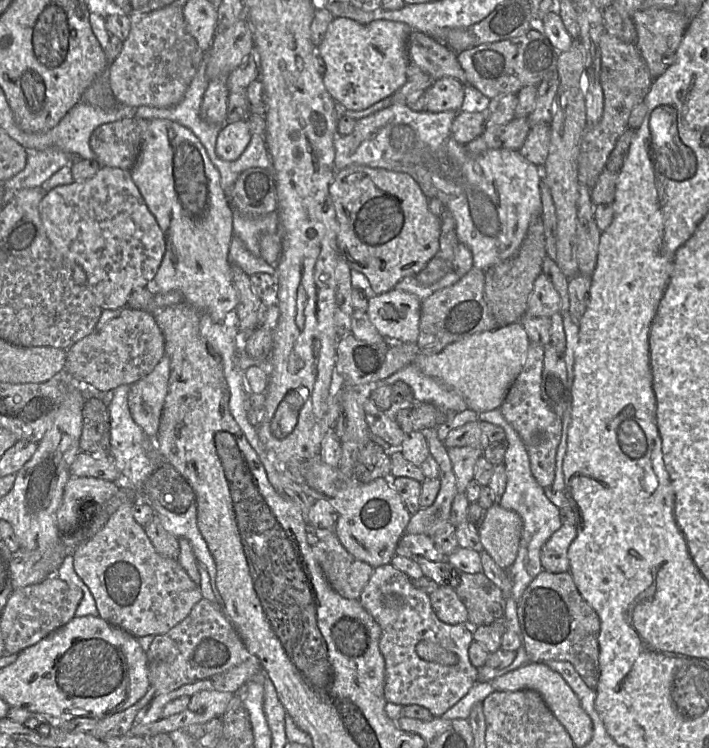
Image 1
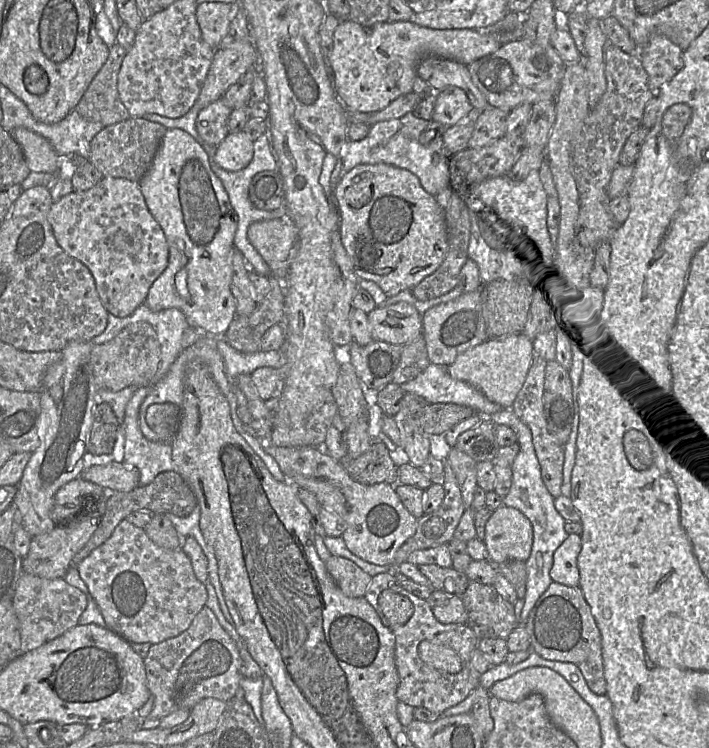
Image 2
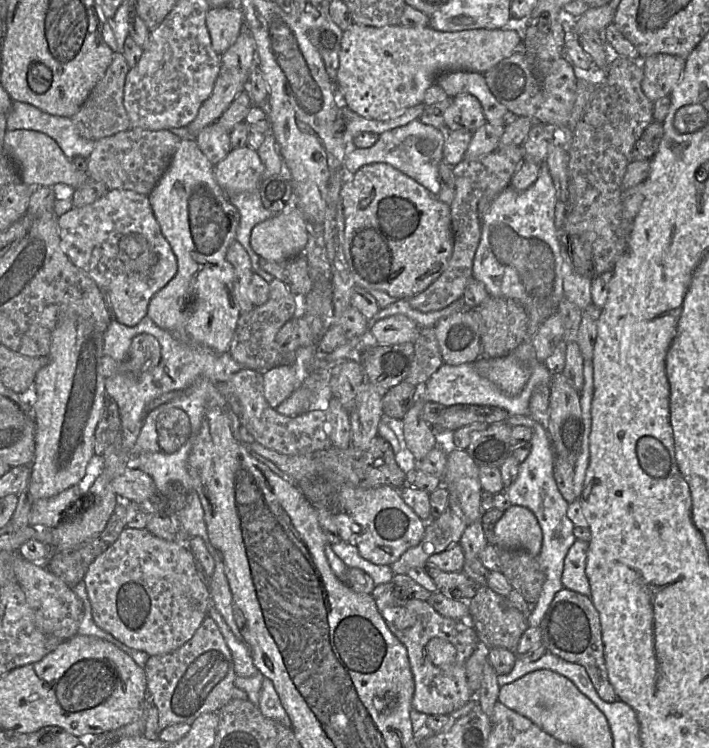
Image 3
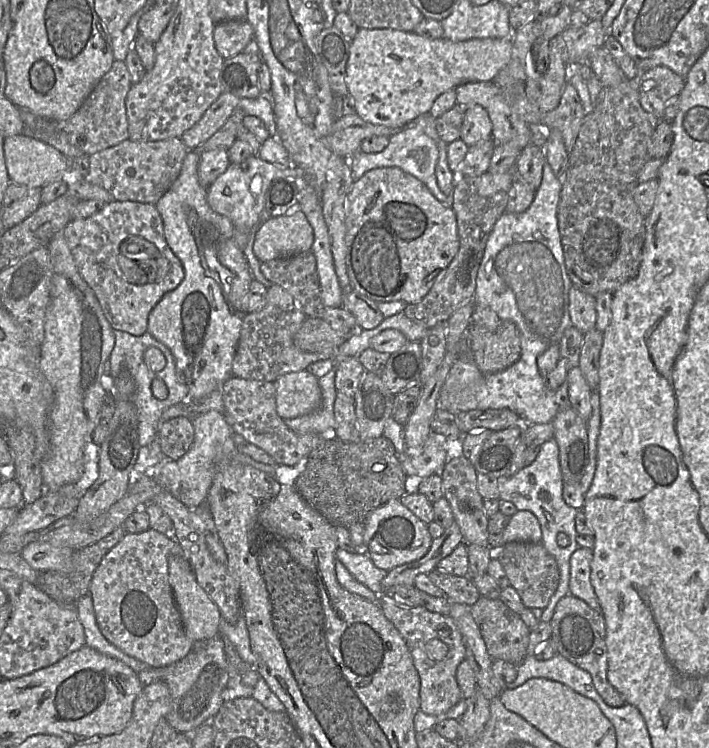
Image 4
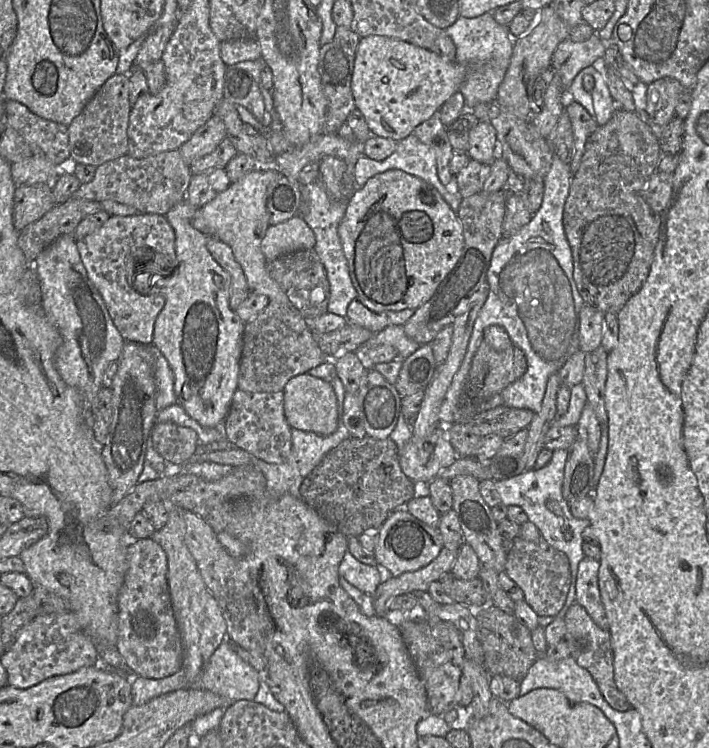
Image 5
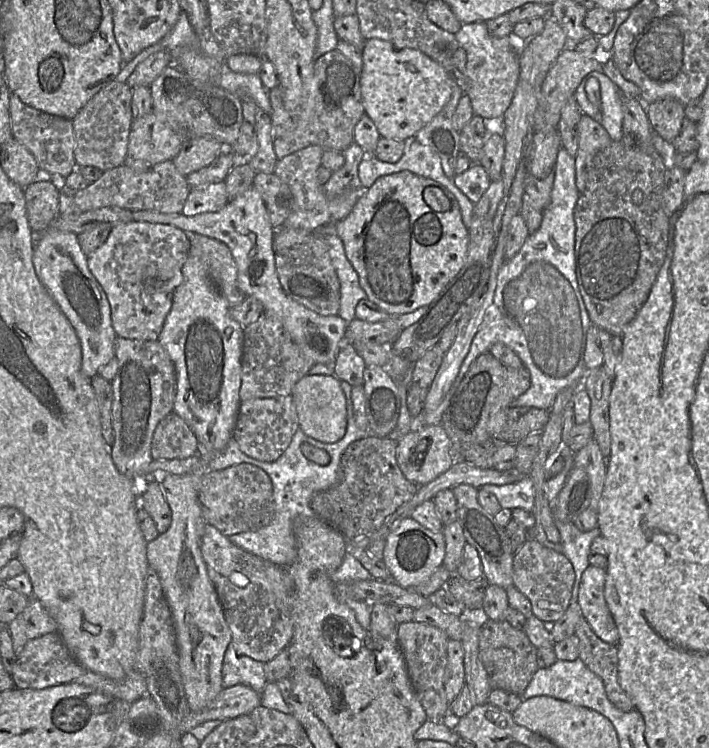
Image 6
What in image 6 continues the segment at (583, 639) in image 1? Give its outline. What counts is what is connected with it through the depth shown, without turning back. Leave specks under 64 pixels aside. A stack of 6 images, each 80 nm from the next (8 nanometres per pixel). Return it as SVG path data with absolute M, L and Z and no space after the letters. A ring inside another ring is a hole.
M584 617L579 620L574 636L579 640L579 659L602 679L610 702L623 712L636 710L619 683L616 646L601 640Z

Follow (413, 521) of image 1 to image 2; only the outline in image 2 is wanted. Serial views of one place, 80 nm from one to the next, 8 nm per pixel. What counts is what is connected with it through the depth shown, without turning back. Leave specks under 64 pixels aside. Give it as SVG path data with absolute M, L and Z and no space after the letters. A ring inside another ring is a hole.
M443 461L443 488L444 498L440 506L430 513L424 513L419 519L417 519L417 528L413 536L411 536L406 542L404 542L395 554L395 558L392 564L393 568L403 562L407 561L408 556L416 551L428 548L433 548L438 545L447 544L452 538L454 538L455 529L465 511L465 506L462 501L461 492L458 487L453 470L447 461Z

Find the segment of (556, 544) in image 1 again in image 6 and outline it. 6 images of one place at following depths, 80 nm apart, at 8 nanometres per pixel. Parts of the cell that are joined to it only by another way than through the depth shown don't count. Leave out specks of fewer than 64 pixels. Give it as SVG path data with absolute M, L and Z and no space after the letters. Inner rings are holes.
M590 564L582 574L577 602L595 634L617 646L619 632L604 597L605 577L605 569Z

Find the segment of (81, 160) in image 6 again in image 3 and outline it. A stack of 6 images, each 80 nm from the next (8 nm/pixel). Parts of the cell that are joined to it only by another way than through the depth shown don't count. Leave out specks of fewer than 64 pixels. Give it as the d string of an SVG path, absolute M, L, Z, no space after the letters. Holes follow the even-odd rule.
M114 52L113 60L102 79L95 85L78 112L71 118L79 134L98 141L118 132L128 130L130 120L123 104L124 86L130 68L122 52Z

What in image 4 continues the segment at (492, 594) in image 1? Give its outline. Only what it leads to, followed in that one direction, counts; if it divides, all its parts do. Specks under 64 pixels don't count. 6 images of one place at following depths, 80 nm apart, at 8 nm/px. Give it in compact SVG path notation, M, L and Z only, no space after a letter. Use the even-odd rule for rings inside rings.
M480 596L471 606L472 616L477 623L490 657L518 666L528 655L530 630L521 616L511 610L501 599Z

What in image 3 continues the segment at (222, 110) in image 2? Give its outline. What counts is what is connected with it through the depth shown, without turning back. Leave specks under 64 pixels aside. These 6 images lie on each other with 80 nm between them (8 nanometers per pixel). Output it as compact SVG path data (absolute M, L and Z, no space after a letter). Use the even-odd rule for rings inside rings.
M218 122L203 128L195 140L212 166L223 160L232 149L229 133Z

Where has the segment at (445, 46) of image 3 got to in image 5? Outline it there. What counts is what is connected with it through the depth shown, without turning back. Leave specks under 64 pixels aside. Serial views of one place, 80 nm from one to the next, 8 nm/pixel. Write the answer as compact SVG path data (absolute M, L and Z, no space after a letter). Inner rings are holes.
M381 35L362 37L354 57L351 82L356 109L363 114L372 135L398 142L460 90L470 69L402 40Z

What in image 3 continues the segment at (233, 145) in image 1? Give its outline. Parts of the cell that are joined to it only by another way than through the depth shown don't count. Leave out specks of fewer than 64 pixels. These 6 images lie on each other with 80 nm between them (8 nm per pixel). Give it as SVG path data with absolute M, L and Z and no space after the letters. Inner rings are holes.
M246 145L232 148L228 155L213 166L217 183L230 195L255 192L263 180L265 166L257 152Z

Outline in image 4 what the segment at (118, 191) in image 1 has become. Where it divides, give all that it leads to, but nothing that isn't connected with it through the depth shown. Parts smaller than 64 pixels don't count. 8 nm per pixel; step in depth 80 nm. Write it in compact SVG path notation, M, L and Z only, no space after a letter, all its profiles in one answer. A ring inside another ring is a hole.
M114 200L87 218L72 219L63 229L63 235L112 328L134 336L146 333L151 310L184 277L182 265L166 241L163 220L155 205ZM149 258L158 265L156 281L131 283L131 275L136 275L140 262Z

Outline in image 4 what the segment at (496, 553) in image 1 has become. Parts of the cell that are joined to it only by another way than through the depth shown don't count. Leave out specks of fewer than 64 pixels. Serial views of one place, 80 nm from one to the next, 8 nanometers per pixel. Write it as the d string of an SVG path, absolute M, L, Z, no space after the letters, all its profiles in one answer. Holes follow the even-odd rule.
M518 510L509 517L507 526L503 531L504 543L508 542L533 542L542 540L540 524L533 513L526 510Z

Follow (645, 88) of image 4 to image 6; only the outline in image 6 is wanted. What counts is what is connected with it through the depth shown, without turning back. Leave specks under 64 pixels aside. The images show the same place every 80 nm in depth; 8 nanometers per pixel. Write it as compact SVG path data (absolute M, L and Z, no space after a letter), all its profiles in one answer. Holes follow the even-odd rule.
M671 98L662 99L649 104L647 115L654 133L671 145L681 131L684 106Z

